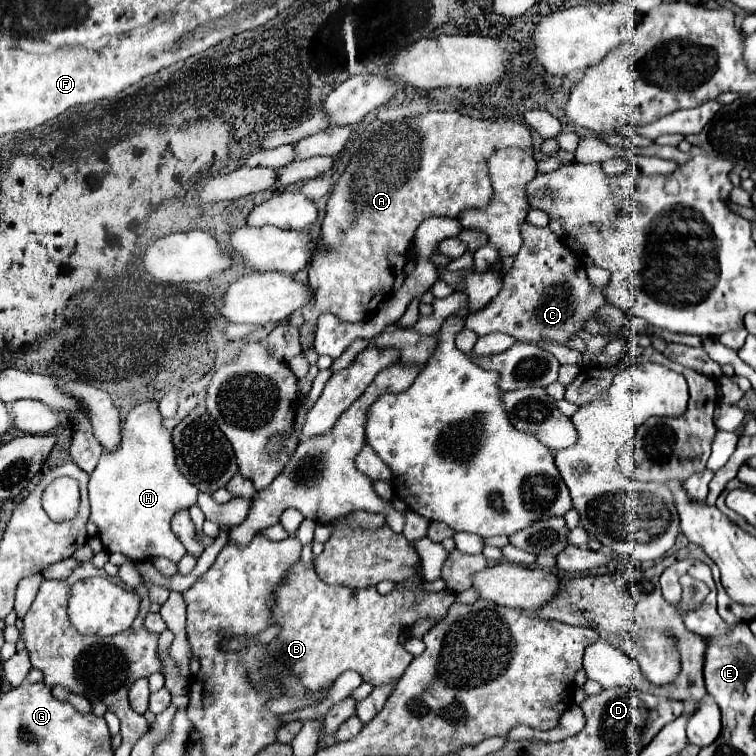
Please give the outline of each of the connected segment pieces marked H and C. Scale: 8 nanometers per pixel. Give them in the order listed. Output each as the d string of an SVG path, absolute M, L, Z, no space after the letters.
M157 401L139 403L129 411L121 423L121 445L113 451L103 451L99 465L89 479L89 503L91 521L101 533L101 541L107 553L123 553L133 561L147 561L149 557L167 557L177 563L187 551L179 537L171 531L171 517L179 509L189 509L197 503L197 489L191 485L175 467L175 447L171 441L171 431L163 425Z
M523 223L521 235L523 235L523 245L519 253L515 255L513 267L503 277L503 287L499 295L493 301L489 301L489 305L485 305L483 309L469 313L465 327L475 331L479 337L489 335L489 333L507 333L515 337L517 341L537 343L541 339L547 339L547 341L565 343L571 335L577 335L581 331L581 325L595 313L595 309L605 305L605 297L601 289L589 283L583 263L565 247L565 243L561 243L561 239L557 239L549 231L549 227L539 229L529 223Z

